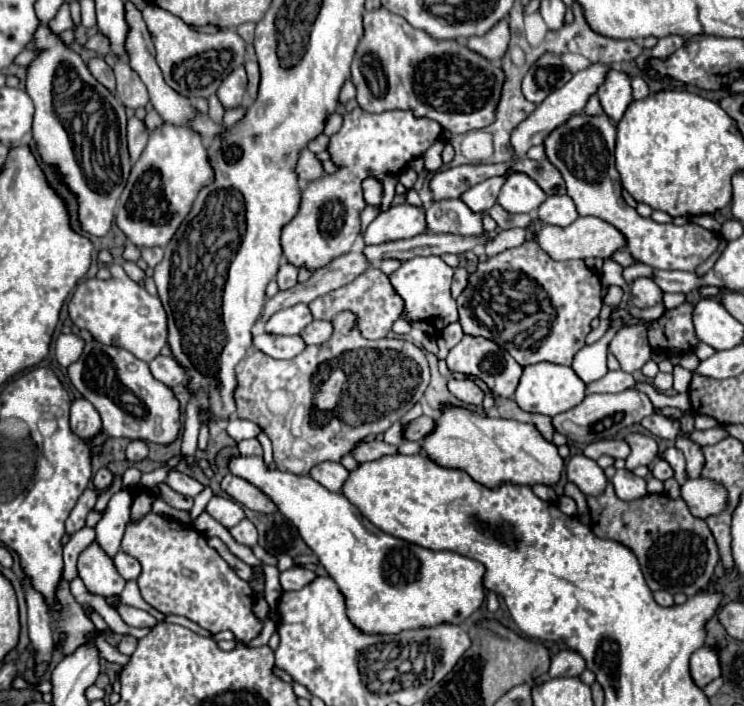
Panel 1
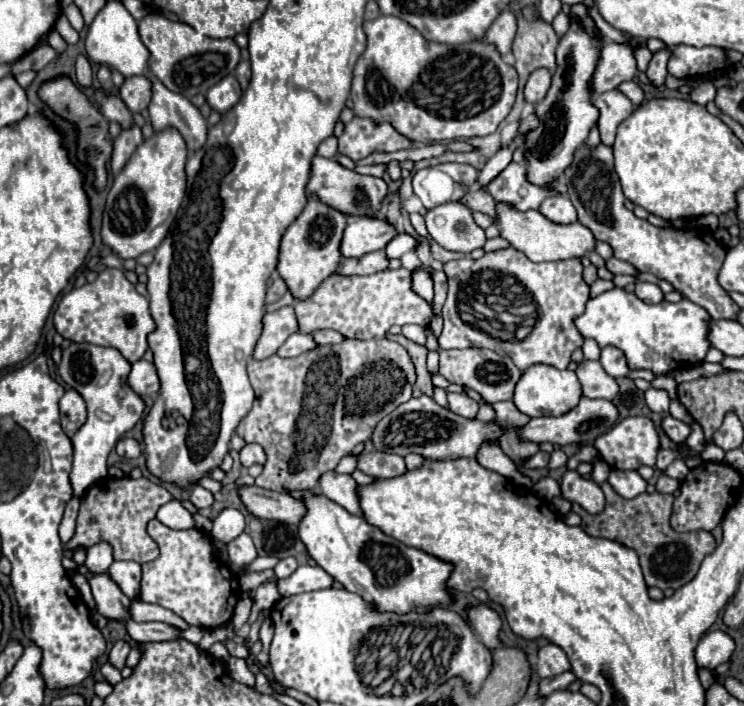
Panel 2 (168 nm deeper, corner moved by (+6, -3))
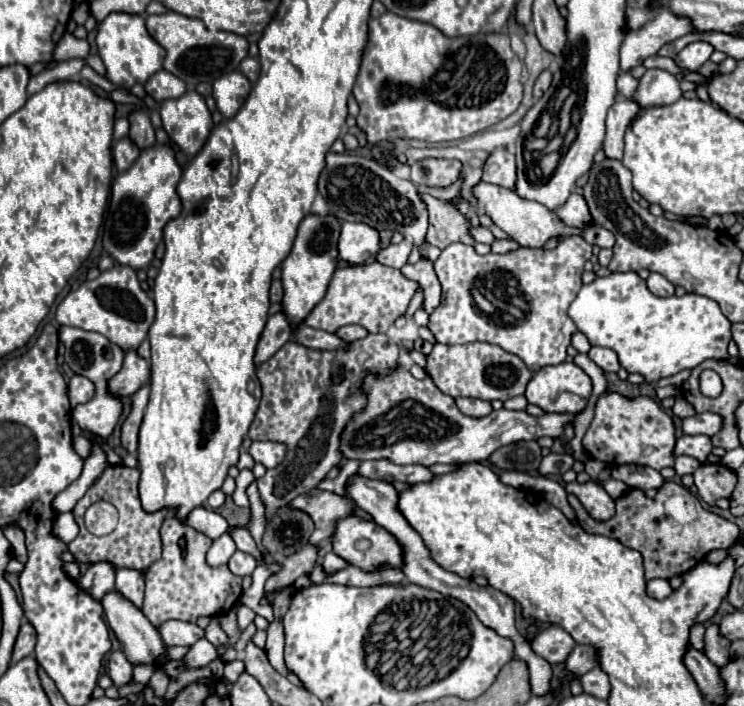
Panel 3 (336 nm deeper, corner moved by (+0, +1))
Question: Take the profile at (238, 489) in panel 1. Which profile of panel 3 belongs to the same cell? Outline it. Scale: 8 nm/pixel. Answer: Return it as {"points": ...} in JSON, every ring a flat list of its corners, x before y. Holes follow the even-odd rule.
{"points":[[314,488,298,498,294,498,290,504,290,508,298,508,302,512,306,512,314,524,316,524,316,538,314,538,314,546,318,546,322,540,330,538,332,530,334,530,334,522,338,518,344,518,348,514,352,514,352,506,354,502,342,496,336,496,332,492]]}

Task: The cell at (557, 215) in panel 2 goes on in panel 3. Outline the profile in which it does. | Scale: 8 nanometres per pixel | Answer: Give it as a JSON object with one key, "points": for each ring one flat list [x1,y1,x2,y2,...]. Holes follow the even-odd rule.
{"points":[[572,194,558,210,556,210,558,218,562,222,566,222,568,226,576,226,576,228,586,228,592,224,592,216,588,212,586,200,580,194]]}

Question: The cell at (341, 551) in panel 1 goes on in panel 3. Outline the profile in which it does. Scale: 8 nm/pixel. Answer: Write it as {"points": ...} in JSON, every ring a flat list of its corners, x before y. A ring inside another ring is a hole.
{"points":[[356,514,336,520,334,532,332,532,332,550,336,556,346,560,348,564,356,568,366,568,366,572,370,572,370,568,378,568,378,564,390,564,392,568,404,568,404,548,402,544,398,544,396,536,392,536,388,530,384,530,376,522,356,516]]}

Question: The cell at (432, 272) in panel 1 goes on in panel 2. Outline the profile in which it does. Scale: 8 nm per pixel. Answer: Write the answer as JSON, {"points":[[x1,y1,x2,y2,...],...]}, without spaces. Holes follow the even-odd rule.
{"points":[[424,270,412,272,412,288,414,288,416,294,420,294,420,296,424,296,428,302,432,302,434,290,432,290,432,278,430,278,428,272,424,272]]}

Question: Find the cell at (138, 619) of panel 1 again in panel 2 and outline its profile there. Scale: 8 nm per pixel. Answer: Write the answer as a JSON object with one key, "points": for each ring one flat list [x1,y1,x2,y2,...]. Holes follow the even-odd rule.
{"points":[[126,622,126,628,130,632,130,636,136,642,170,642,170,640,178,640,182,638,182,632,170,624,164,622]]}

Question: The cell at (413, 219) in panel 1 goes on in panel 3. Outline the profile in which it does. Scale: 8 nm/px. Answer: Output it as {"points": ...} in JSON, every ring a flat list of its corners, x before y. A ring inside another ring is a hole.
{"points":[[342,222,338,252,340,258,348,264,364,264,370,262,380,250,380,234,368,224]]}

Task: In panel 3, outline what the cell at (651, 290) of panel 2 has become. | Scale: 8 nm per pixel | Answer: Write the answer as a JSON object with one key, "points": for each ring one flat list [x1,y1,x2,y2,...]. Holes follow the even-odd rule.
{"points":[[652,272,646,282,648,282,648,290,656,296,672,296,674,294,674,286,662,274]]}

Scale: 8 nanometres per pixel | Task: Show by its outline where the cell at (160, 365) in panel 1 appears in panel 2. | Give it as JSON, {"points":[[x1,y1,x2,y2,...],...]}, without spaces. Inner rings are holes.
{"points":[[146,360,132,362,132,370,128,374,128,386,140,396,156,396,160,384,158,384,154,364]]}

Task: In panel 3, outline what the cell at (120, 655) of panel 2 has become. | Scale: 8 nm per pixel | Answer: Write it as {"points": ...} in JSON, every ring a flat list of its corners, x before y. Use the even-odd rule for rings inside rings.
{"points":[[114,650,108,660,108,670,114,686,124,686,132,678,132,664,126,660,126,654,122,650]]}

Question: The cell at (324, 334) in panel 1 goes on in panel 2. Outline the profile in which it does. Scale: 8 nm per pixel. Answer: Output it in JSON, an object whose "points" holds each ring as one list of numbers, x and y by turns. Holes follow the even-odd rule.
{"points":[[316,330,312,336,314,336,316,344,320,344,320,346,322,344,338,344,344,340,344,336,336,330]]}

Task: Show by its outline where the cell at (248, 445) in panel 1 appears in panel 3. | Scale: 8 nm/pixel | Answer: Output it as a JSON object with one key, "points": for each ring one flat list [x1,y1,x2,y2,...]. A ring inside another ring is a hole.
{"points":[[252,442,248,452,254,458,254,462,264,464,266,468,276,468,284,460,286,448,278,442]]}

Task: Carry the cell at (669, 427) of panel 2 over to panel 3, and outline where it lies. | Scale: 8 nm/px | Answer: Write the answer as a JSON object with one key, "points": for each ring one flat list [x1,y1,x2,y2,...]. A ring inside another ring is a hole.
{"points":[[702,412,702,414,696,414,692,418,682,420,684,434,714,436,720,430,720,426,722,426,722,418,718,414,712,414,712,412]]}

